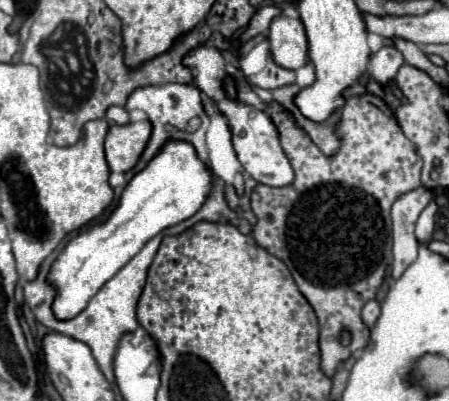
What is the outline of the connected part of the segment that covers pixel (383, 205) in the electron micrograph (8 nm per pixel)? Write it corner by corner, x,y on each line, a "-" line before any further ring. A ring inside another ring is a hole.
374,94
352,96
346,100
342,116
334,128
336,136
340,138
340,148
332,156
322,154
320,148
312,140
308,140
308,134
294,124
294,116
288,110
284,110
282,104
268,102
266,108
270,110
270,118
280,132
282,148
296,176
290,186
272,188
266,184
258,184
252,190
250,206
258,218
252,236
258,242
258,246
286,262
300,292
314,308
320,324
322,370
328,378
332,378
338,364
348,360
354,354
354,350
366,348
370,340
370,328
362,322
360,310
364,302
376,296
376,290
384,280
386,266
392,254
392,222
388,220
388,210
400,194
422,186
420,182
422,162
412,142
408,142
408,138
400,130
395,110
390,110
386,102
-
344,328
348,328
352,334
350,346
340,344
340,332

